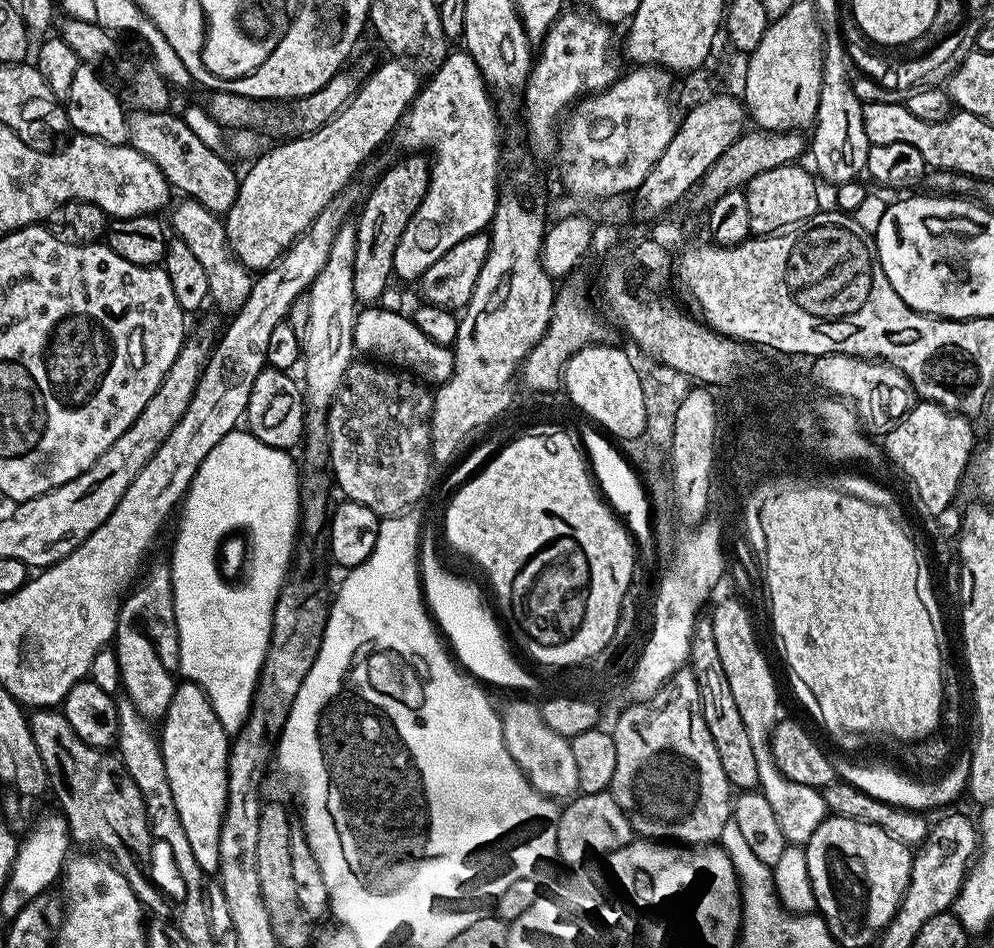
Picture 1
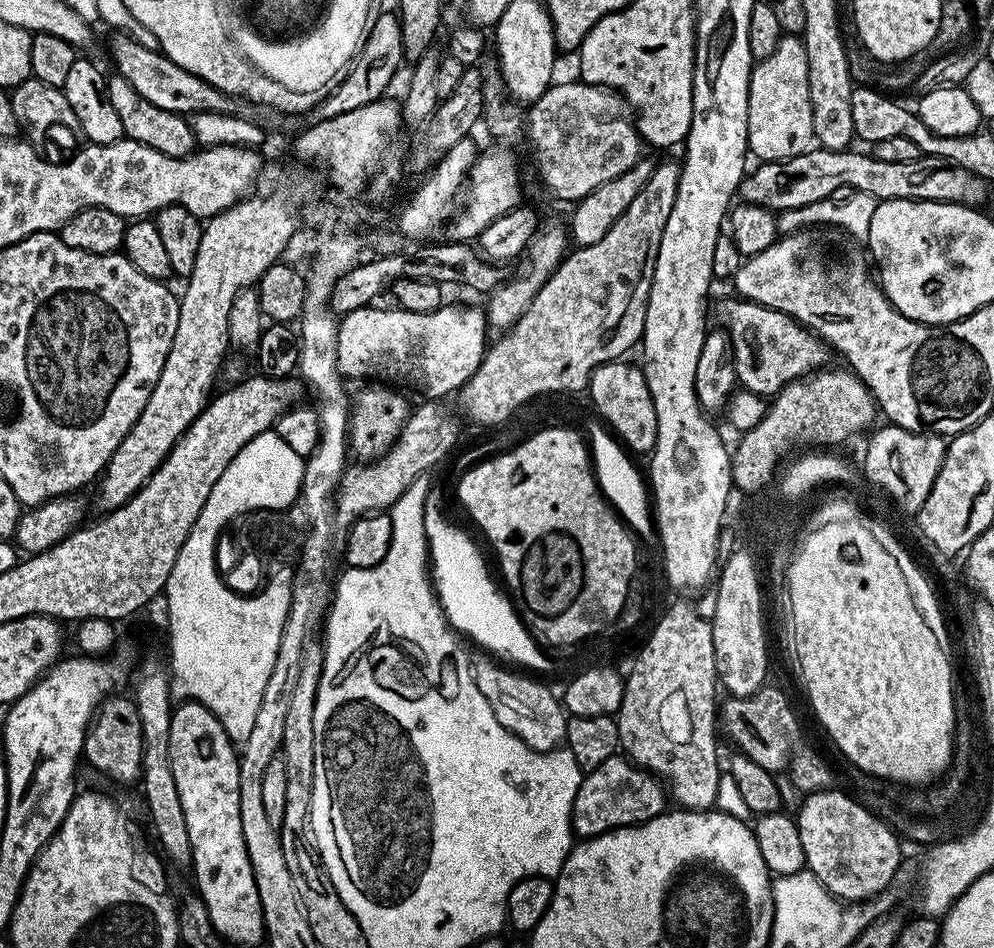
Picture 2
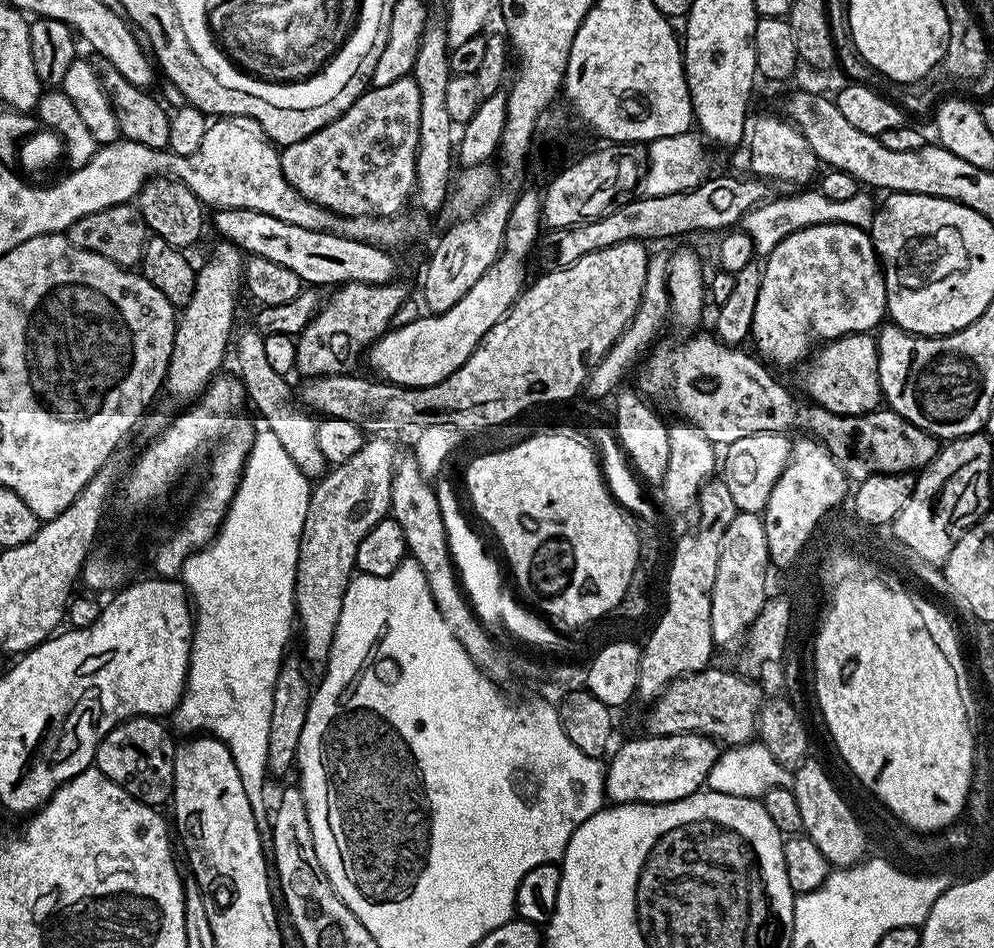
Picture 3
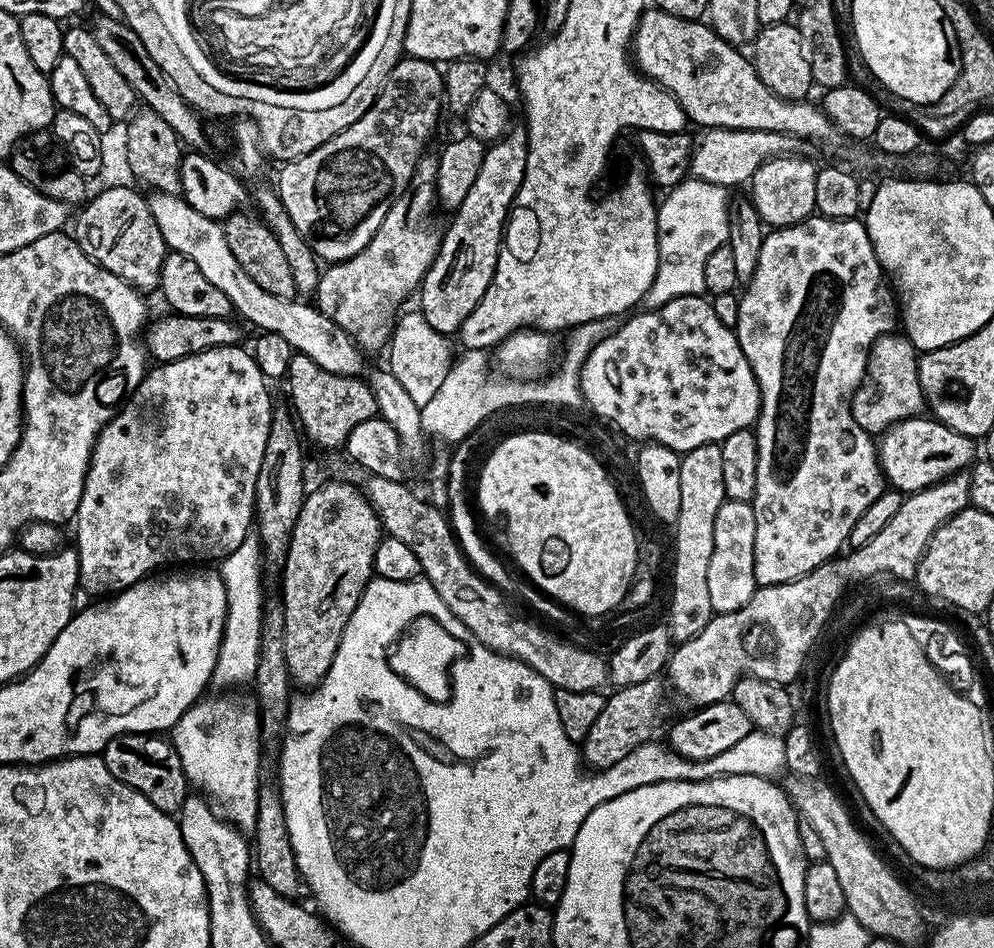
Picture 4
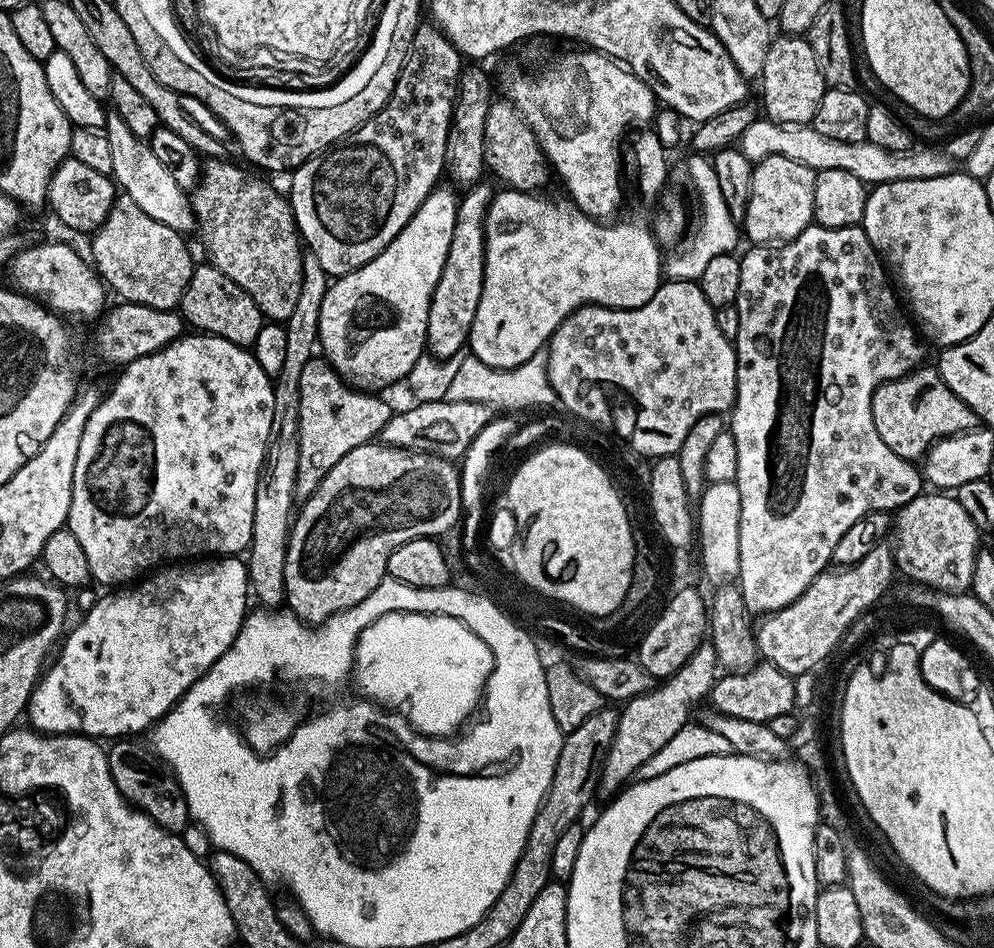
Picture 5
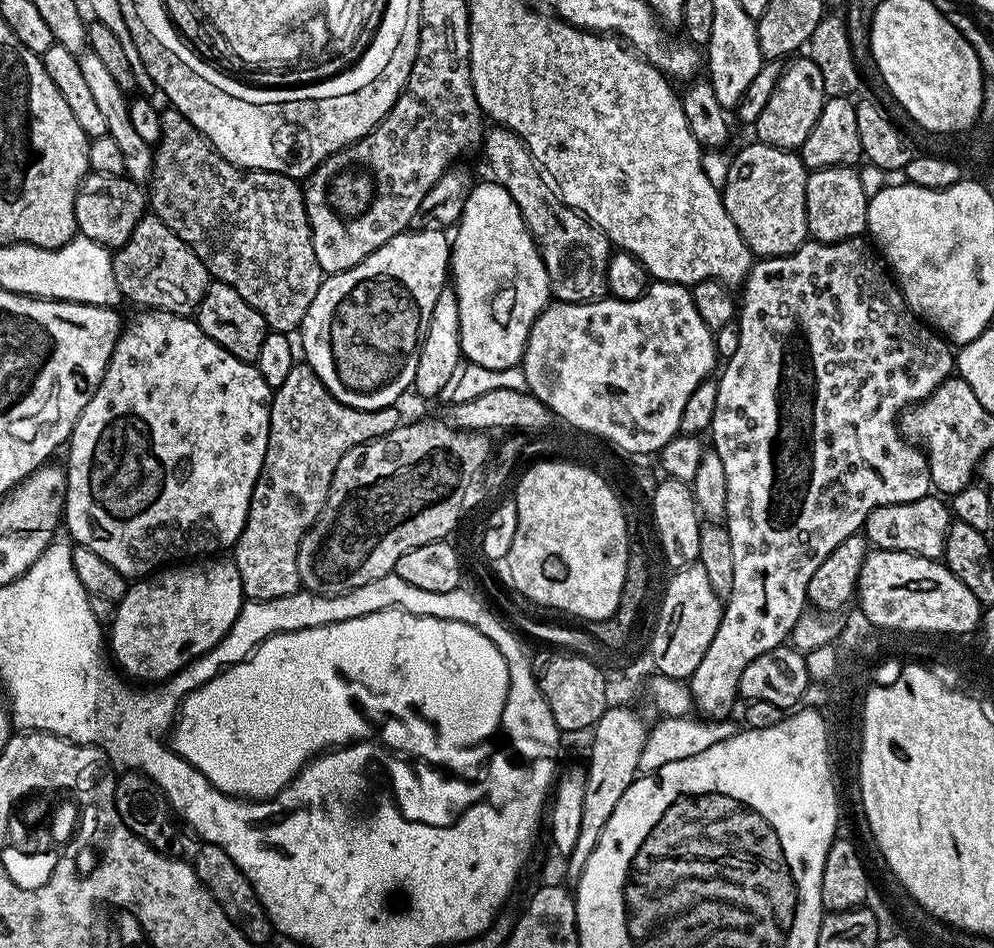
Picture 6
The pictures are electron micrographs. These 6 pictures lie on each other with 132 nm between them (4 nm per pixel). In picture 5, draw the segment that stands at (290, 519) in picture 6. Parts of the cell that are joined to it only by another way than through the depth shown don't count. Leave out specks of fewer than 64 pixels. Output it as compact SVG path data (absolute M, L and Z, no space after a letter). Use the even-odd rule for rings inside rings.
M324 358L306 362L300 383L300 417L298 418L298 478L296 495L306 498L318 490L322 478L358 446L375 441L394 414L383 395L361 390L336 373Z

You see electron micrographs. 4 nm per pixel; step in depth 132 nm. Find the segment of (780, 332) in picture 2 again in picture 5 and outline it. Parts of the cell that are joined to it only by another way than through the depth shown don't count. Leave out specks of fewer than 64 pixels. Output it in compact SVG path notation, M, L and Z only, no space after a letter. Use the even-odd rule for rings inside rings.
M928 367L915 368L905 376L878 386L872 399L872 417L878 438L903 460L919 461L937 440L970 432L978 424L974 410L946 386L935 367Z

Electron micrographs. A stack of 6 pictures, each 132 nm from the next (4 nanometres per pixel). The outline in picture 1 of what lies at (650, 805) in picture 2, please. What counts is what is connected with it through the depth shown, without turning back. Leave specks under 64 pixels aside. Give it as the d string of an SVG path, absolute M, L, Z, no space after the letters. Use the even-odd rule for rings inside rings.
M611 791L586 794L580 792L559 809L556 818L556 858L562 865L583 866L593 858L609 856L614 850L632 843L634 833L622 806L614 802Z

